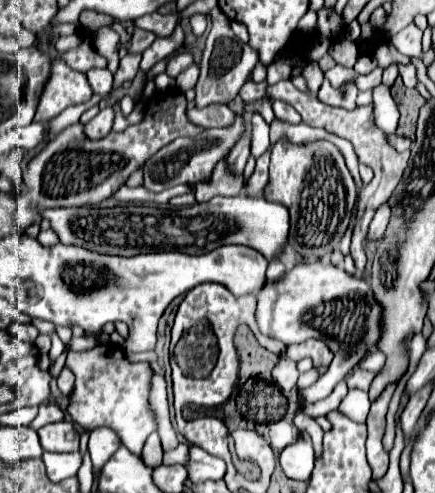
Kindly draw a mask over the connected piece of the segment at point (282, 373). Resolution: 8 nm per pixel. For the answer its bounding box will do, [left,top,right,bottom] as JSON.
[272,354,298,392]

